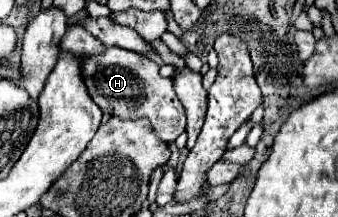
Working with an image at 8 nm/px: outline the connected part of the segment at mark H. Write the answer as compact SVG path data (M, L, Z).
M115 46L105 48L101 54L85 54L81 60L81 74L89 96L105 114L119 118L147 118L159 140L167 144L175 142L175 138L185 132L185 110L175 94L173 76L163 78L159 74L159 64L145 54Z

